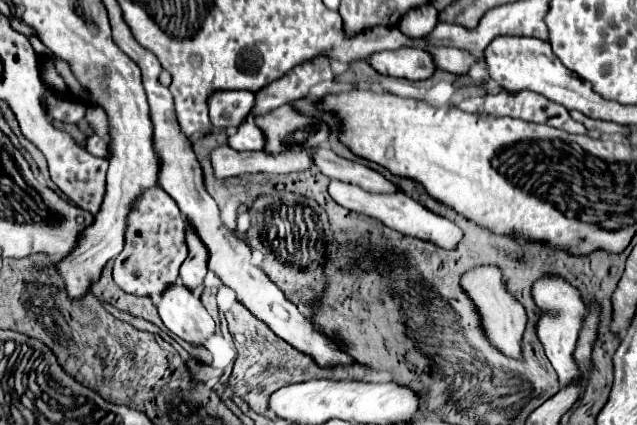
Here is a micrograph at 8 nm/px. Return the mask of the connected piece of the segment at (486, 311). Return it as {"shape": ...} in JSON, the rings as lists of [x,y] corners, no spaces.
{"shape":[[[478,267],[468,271],[462,277],[462,287],[464,291],[472,297],[472,301],[476,303],[476,307],[480,309],[480,315],[484,317],[484,329],[486,335],[490,337],[490,341],[508,357],[520,359],[520,339],[524,333],[524,325],[526,325],[526,311],[524,307],[506,291],[500,269],[498,267]]]}

